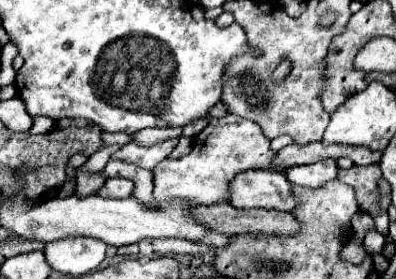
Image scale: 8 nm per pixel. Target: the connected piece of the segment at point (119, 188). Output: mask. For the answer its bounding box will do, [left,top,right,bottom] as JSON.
[95,178,133,198]

